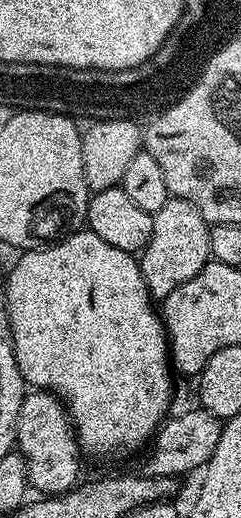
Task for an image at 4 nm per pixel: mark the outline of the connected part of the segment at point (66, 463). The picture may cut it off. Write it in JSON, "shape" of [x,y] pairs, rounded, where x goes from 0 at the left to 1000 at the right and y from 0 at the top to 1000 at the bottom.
{"shape":[[[137,751],[79,782],[66,865],[100,884],[124,938],[166,954],[224,956],[315,938],[336,869],[270,780],[203,755]]]}

